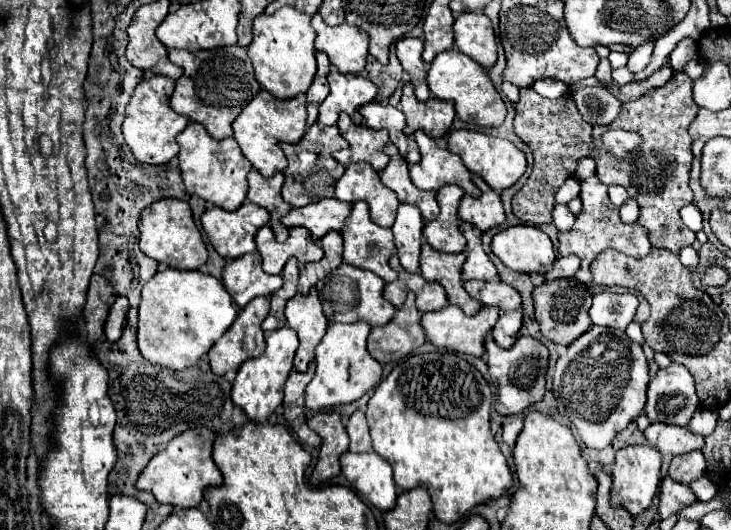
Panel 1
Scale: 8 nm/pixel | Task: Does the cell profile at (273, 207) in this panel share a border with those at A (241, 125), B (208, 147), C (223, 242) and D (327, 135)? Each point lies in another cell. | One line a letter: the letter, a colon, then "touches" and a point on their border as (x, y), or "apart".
A: touches (265, 176)
B: touches (247, 183)
C: touches (260, 206)
D: touches (280, 192)

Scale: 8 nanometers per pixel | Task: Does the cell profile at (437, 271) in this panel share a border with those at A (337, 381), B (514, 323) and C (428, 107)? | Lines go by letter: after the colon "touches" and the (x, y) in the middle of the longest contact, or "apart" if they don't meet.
A: apart
B: touches (471, 294)
C: apart

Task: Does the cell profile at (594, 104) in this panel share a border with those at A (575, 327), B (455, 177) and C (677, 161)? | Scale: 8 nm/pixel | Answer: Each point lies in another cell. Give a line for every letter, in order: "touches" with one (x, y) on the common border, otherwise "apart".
A: apart
B: apart
C: touches (616, 118)

